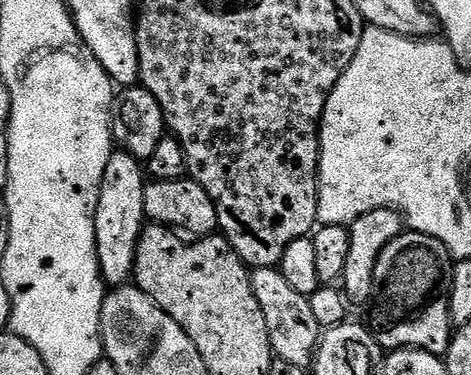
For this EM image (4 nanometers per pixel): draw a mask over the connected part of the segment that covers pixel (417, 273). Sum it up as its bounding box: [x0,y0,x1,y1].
[366,230,454,356]

